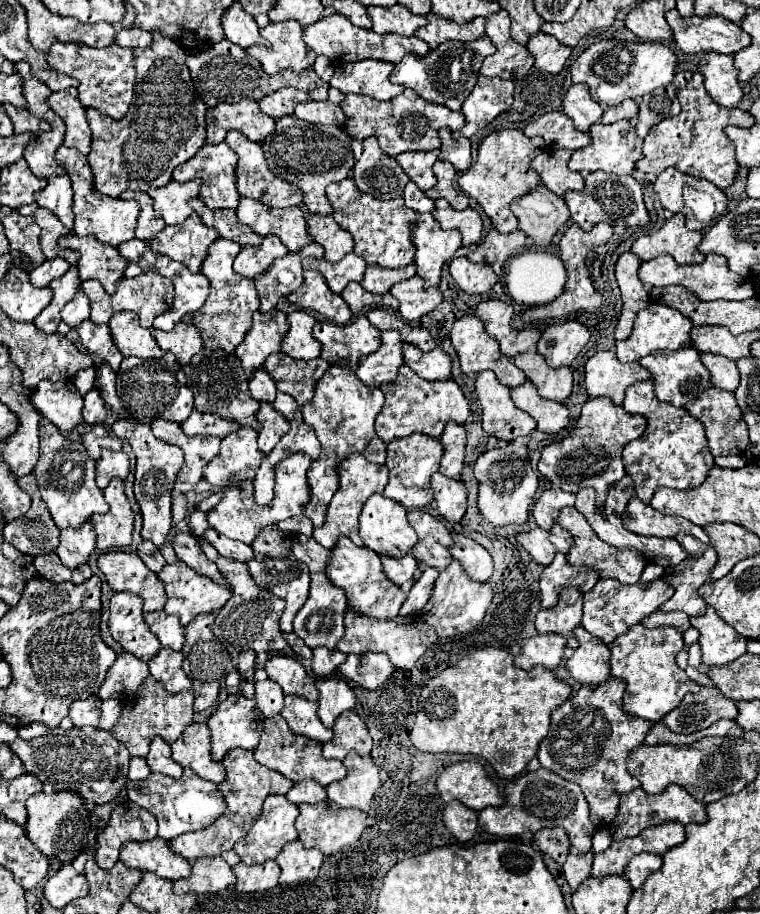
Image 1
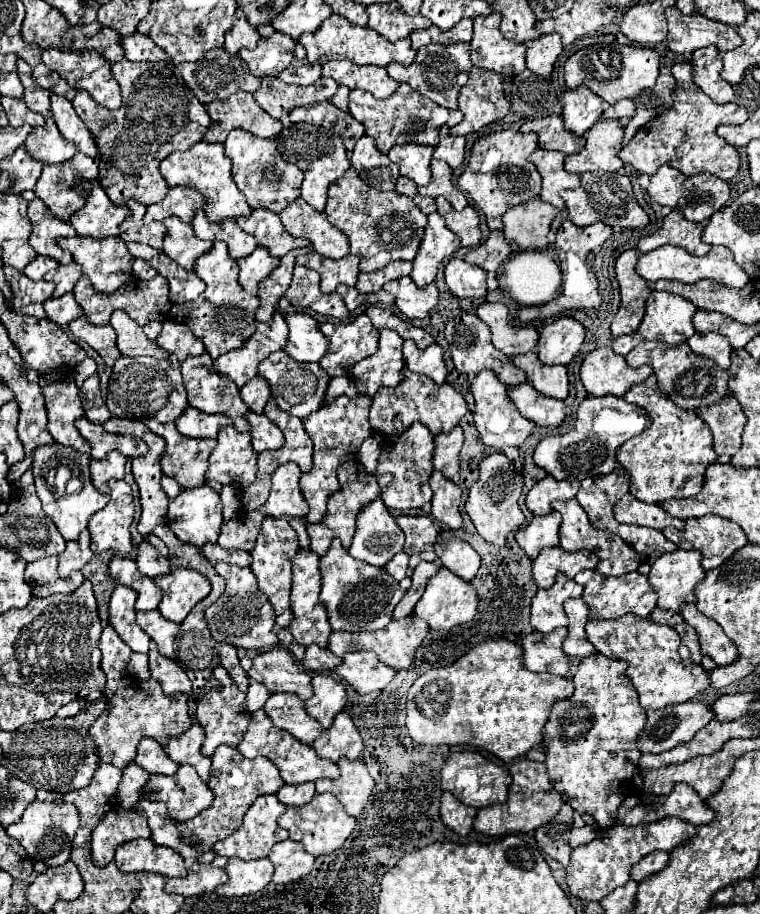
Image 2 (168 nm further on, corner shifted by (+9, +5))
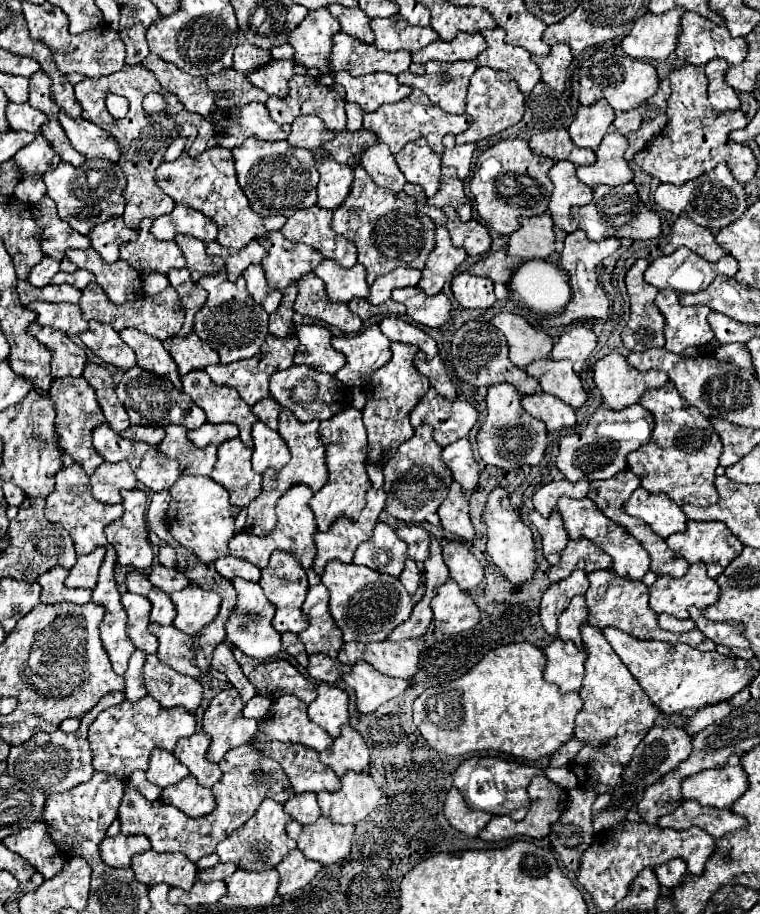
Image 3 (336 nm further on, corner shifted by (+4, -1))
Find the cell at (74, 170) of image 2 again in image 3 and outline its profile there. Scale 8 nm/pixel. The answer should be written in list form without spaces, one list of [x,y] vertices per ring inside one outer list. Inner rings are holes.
[[[105,159],[85,161],[81,167],[59,163],[51,173],[43,175],[43,181],[47,185],[47,195],[57,203],[59,217],[83,235],[87,235],[95,225],[107,221],[109,217],[123,213],[125,201],[121,193],[125,189],[125,177],[117,163]]]

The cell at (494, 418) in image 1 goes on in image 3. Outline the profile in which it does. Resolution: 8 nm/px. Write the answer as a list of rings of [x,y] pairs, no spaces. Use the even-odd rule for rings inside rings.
[[[499,383],[491,385],[487,391],[487,419],[477,433],[479,455],[485,463],[497,465],[503,469],[515,469],[523,463],[537,465],[543,459],[543,451],[547,447],[547,429],[543,421],[531,417],[521,407],[521,393],[513,389],[513,385]]]

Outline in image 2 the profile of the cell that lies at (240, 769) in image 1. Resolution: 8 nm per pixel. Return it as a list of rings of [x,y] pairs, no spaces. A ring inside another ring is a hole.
[[[222,745],[212,755],[212,775],[208,779],[208,787],[214,791],[214,803],[210,805],[210,809],[198,813],[194,819],[186,823],[170,819],[166,807],[160,801],[140,799],[134,809],[148,819],[148,827],[152,831],[150,839],[154,843],[174,849],[184,859],[198,859],[202,853],[210,851],[216,841],[226,839],[232,831],[236,831],[242,825],[242,817],[256,797],[276,793],[282,785],[284,781],[278,773],[278,767],[270,759],[266,757],[246,759],[236,751],[236,747]]]

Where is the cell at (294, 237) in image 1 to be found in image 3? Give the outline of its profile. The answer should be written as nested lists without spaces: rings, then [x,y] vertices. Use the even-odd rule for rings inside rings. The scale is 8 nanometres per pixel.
[[[269,231],[267,237],[257,241],[267,249],[267,257],[261,265],[267,273],[267,283],[275,289],[285,289],[289,283],[313,271],[315,265],[323,261],[323,255],[313,247],[287,241],[281,231]]]

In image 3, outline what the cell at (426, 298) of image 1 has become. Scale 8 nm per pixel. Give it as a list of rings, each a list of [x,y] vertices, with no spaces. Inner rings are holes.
[[[403,287],[393,289],[393,301],[403,303],[407,307],[407,315],[427,327],[441,327],[451,311],[451,301],[445,293],[437,293],[433,297],[425,295],[419,287]]]

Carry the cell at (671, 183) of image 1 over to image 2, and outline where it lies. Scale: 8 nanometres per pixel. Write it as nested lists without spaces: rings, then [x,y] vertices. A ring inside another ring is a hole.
[[[662,165],[658,169],[656,175],[652,175],[650,179],[650,185],[648,185],[648,195],[658,203],[658,205],[666,205],[670,209],[682,209],[684,217],[690,219],[690,221],[696,221],[696,223],[702,223],[706,219],[710,219],[716,211],[720,211],[726,201],[730,199],[730,187],[726,181],[718,179],[718,177],[712,177],[712,181],[706,181],[706,173],[698,173],[694,177],[686,177],[682,173],[678,173],[676,169],[668,167],[668,165]]]

